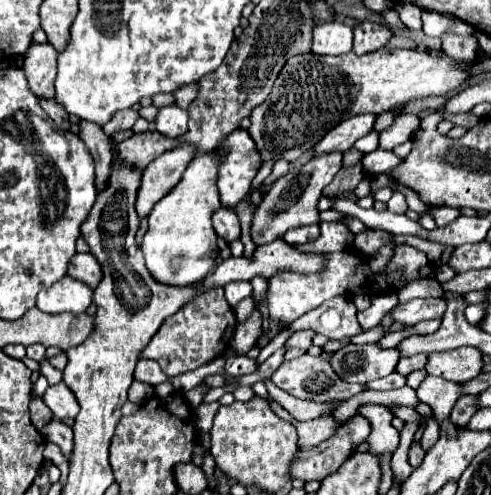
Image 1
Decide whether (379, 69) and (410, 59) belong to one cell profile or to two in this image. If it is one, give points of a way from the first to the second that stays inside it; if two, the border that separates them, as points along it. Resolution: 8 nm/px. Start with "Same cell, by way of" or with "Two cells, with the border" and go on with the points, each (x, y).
Same cell, by way of (396, 71)

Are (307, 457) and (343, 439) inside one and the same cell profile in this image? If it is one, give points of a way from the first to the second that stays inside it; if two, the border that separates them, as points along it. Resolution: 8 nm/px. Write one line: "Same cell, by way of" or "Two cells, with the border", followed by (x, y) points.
Same cell, by way of (316, 458)

